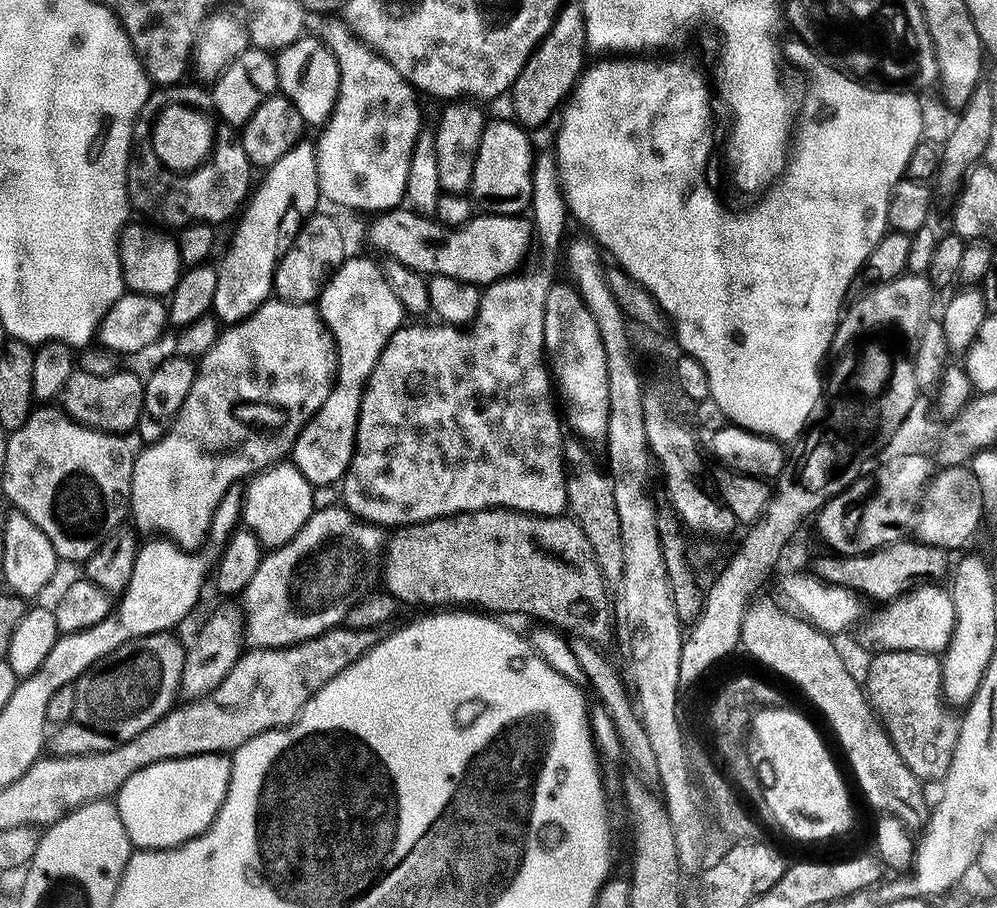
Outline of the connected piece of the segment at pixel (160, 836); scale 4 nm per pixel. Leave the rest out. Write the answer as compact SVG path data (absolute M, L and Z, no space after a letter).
M207 752L156 760L132 772L114 797L114 811L129 843L144 851L160 851L203 830L226 794L231 769L227 753Z

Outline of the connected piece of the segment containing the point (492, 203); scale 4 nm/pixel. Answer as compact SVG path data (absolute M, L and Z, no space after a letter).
M500 114L493 120L483 121L480 124L478 134L478 150L476 151L476 194L478 204L485 208L489 217L494 216L516 216L519 212L527 212L536 200L536 194L540 190L540 156L536 153L533 137L528 136L514 121L509 120L507 115Z

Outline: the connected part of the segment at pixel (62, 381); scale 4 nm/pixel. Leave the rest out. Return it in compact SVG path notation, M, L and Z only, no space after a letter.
M117 351L116 356L109 355L103 364L89 366L66 366L56 377L54 384L54 407L60 415L70 422L82 426L101 436L113 438L132 438L137 435L144 424L144 403L146 402L146 386L148 385L148 368L139 355Z

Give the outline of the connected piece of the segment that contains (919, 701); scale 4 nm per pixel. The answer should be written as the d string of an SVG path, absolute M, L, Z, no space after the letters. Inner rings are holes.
M904 652L900 656L877 656L867 661L864 672L859 673L862 694L866 694L866 702L870 710L881 719L882 730L890 738L894 750L898 750L898 758L906 762L906 767L922 783L932 786L943 777L948 768L948 761L952 756L953 733L948 733L940 725L940 720L936 717L934 706L934 689L936 682L936 662L931 655L922 652Z

